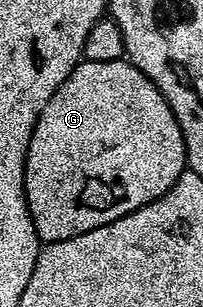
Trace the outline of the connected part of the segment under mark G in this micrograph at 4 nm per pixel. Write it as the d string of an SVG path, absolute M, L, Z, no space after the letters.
M123 57L116 61L83 61L76 64L70 76L64 80L52 93L48 105L40 113L40 117L34 126L34 132L30 138L30 148L26 154L26 200L32 221L36 225L36 233L43 244L64 241L68 237L76 237L80 233L88 233L88 229L96 229L100 225L108 225L108 221L116 221L168 193L172 185L187 170L186 146L180 125L160 89L136 65L132 65L129 59Z

